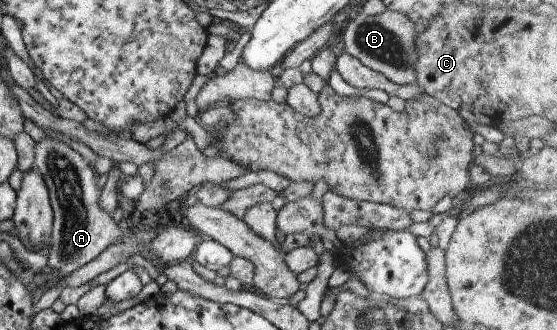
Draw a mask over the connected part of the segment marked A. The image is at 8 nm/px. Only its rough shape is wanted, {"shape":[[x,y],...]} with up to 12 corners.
{"shape":[[56,138],[33,146],[52,207],[47,266],[71,274],[123,240],[97,174]]}

